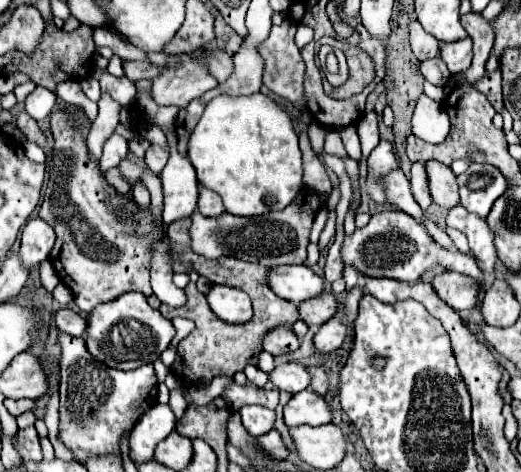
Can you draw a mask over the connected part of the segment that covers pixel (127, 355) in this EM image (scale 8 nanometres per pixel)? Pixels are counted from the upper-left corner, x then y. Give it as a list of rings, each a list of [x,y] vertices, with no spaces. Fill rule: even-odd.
[[[124,293],[118,299],[112,299],[104,305],[98,305],[88,315],[88,329],[84,335],[88,353],[114,369],[138,369],[140,365],[152,363],[160,357],[160,353],[168,347],[174,337],[174,327],[168,319],[162,317],[158,309],[152,309],[144,295],[140,293]]]

